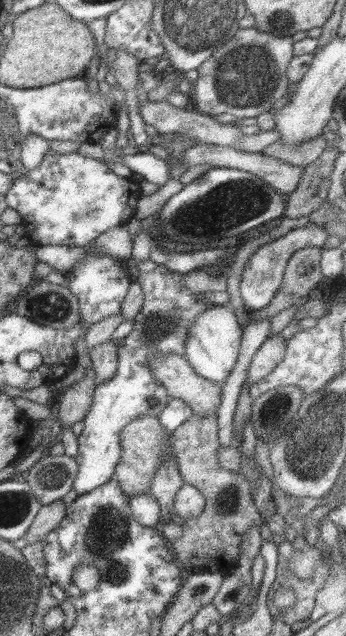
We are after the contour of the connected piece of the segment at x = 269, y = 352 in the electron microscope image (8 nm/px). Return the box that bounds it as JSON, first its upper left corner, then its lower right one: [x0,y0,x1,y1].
[246,333,287,388]

